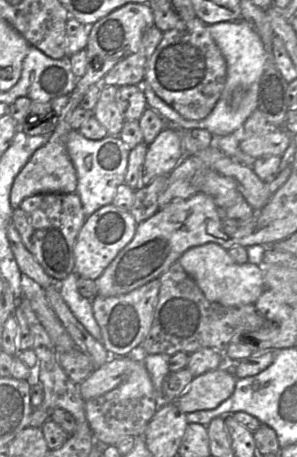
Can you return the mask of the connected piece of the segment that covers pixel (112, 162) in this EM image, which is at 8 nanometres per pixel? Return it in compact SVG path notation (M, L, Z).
M74 129L68 135L66 147L77 174L76 193L80 197L84 213L88 217L101 207L112 204L118 187L125 183L131 149L119 136L90 140Z

